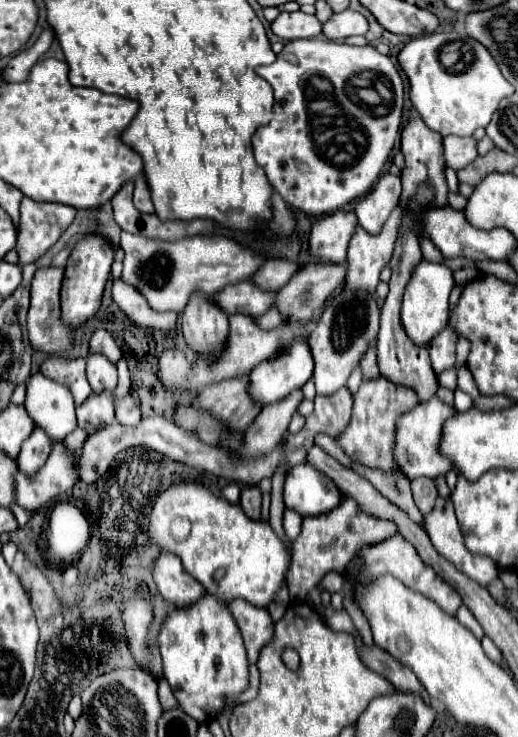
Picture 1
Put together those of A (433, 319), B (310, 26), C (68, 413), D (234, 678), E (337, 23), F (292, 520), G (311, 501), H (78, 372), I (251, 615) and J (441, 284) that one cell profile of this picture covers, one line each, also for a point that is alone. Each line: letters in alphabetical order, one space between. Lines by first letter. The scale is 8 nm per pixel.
A J
B
C
D
E
F
G
H
I

